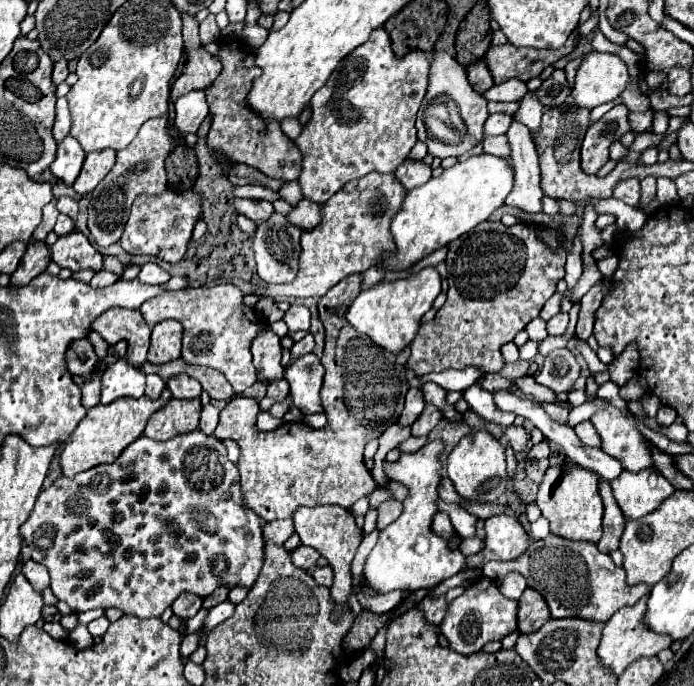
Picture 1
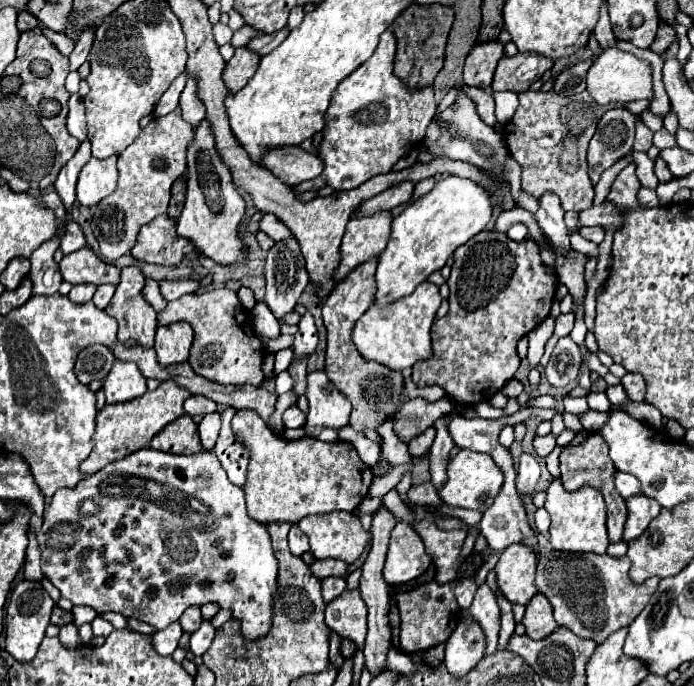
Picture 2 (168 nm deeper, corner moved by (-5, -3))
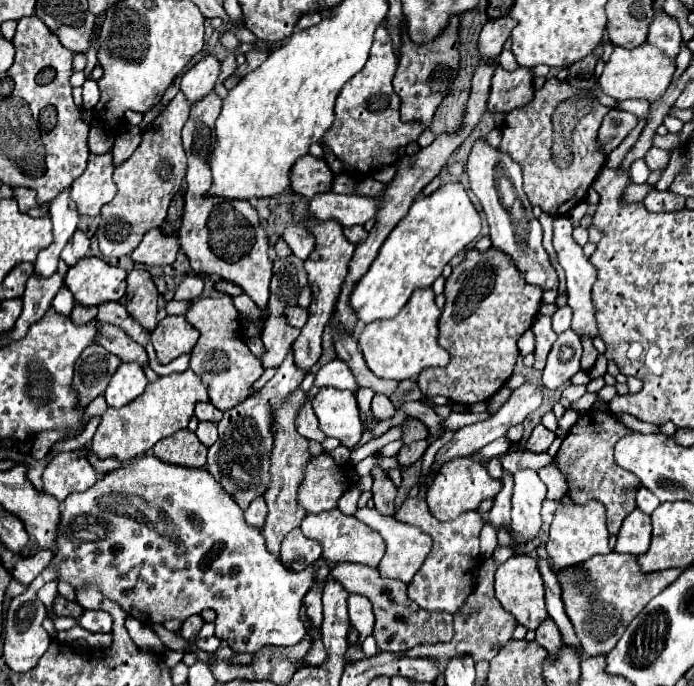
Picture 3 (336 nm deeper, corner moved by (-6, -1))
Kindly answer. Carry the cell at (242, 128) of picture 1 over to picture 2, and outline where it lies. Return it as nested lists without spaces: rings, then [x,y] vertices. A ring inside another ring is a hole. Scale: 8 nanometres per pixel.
[[[299,146],[275,148],[275,152],[267,152],[263,166],[289,186],[299,186],[301,182],[317,178],[323,172],[323,162],[319,156],[309,154]]]

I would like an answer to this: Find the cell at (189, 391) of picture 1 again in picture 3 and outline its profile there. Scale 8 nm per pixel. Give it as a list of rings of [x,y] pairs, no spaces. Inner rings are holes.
[[[198,402],[198,404],[196,404],[196,418],[198,418],[198,420],[218,422],[218,420],[222,418],[222,412],[216,410],[216,406],[212,406],[212,402]]]

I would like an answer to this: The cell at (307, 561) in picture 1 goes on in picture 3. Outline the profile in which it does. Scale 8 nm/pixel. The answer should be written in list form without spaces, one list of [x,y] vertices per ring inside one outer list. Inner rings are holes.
[[[342,562],[332,568],[332,578],[338,580],[348,592],[356,592],[366,596],[374,606],[374,638],[378,642],[380,650],[388,652],[404,652],[418,644],[436,644],[436,642],[448,642],[454,636],[452,628],[452,614],[448,612],[436,612],[436,610],[424,610],[416,606],[406,594],[406,584],[400,580],[382,580],[376,568],[364,566],[364,564],[350,564]]]

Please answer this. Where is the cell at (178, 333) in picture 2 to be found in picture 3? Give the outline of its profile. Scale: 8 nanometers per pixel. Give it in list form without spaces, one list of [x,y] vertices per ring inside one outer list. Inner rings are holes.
[[[166,316],[152,332],[152,346],[160,364],[168,364],[182,354],[190,354],[196,340],[198,330],[192,328],[184,316]]]

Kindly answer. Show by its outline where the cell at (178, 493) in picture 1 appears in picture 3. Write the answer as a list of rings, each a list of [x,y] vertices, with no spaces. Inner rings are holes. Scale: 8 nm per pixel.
[[[152,452],[142,454],[140,458],[134,458],[128,464],[122,464],[118,470],[108,472],[102,480],[98,480],[92,488],[78,492],[78,494],[68,494],[68,498],[62,502],[64,510],[60,512],[60,522],[58,522],[58,534],[56,534],[56,548],[54,548],[54,558],[50,560],[48,568],[54,570],[56,566],[56,574],[58,574],[58,582],[66,580],[76,592],[82,588],[90,588],[96,586],[102,596],[106,596],[108,600],[120,604],[120,608],[132,616],[132,618],[140,618],[148,624],[154,622],[166,622],[166,620],[186,620],[188,616],[200,614],[204,609],[212,609],[216,612],[216,636],[224,638],[234,650],[238,652],[254,652],[260,650],[266,644],[274,644],[274,646],[294,646],[296,642],[302,640],[304,636],[304,624],[298,618],[298,608],[300,602],[304,598],[304,594],[312,588],[314,584],[314,568],[308,566],[306,570],[294,574],[288,572],[282,562],[272,556],[266,548],[264,536],[260,530],[256,530],[254,526],[248,526],[244,520],[244,512],[240,510],[240,506],[236,506],[236,500],[220,486],[220,482],[216,482],[216,478],[212,478],[212,474],[208,474],[206,468],[188,468],[188,466],[172,466],[160,458],[156,458]]]

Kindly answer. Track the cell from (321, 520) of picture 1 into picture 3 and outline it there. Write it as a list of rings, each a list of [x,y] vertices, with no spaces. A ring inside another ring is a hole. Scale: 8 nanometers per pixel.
[[[338,508],[324,514],[308,514],[302,520],[300,530],[308,538],[320,542],[322,556],[330,562],[358,562],[366,566],[378,566],[378,562],[384,556],[384,540],[380,538],[380,534],[370,530],[364,522],[356,520],[354,516],[342,514]]]

